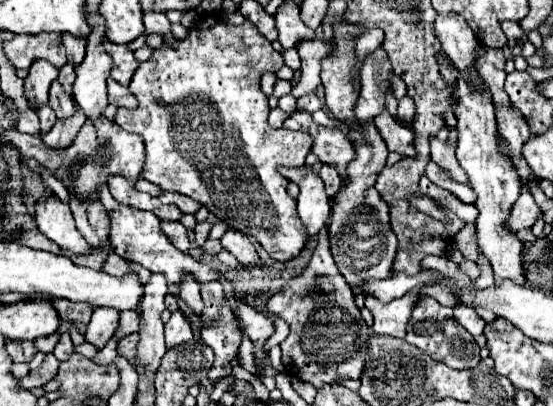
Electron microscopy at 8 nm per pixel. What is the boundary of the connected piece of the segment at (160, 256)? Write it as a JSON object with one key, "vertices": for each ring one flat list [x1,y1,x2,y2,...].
{"vertices":[[117,205,109,213,109,243,113,245,115,253,119,257,125,257,127,261,135,261,141,267,149,269,151,273,163,273,169,283,169,293,177,295,177,279,181,277,181,271,193,271,197,275,197,281,213,281,217,279,217,271,211,265,203,265,195,261,191,255,177,251,165,233,159,227,159,217,153,215,151,211,141,211,137,207,127,207,127,205]]}

